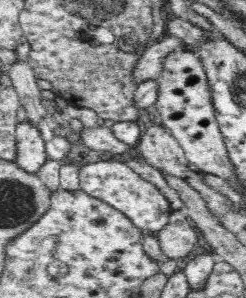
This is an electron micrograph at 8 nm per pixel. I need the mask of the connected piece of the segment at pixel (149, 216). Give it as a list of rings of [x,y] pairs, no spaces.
[[[104,158],[98,162],[81,164],[79,188],[123,212],[141,230],[143,248],[148,256],[160,263],[166,260],[156,234],[160,228],[168,224],[168,218],[173,210],[154,185],[142,179],[122,159]]]

